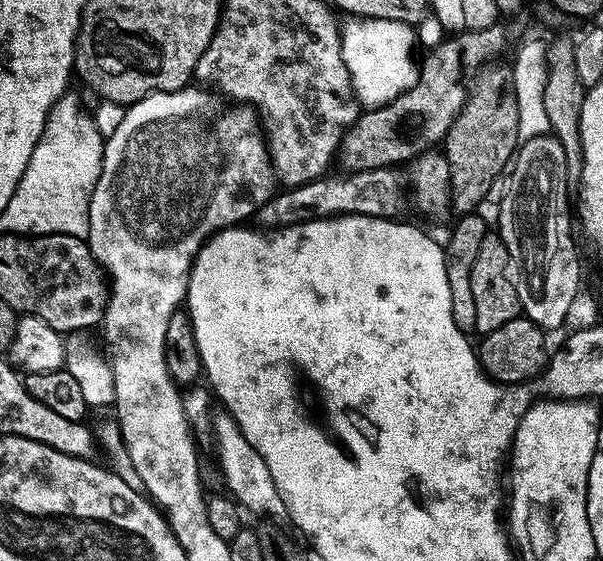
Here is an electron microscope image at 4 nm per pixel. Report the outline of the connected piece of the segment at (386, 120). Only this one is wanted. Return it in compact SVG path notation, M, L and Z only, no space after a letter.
M496 26L464 31L434 45L424 60L422 57L419 81L408 92L385 106L364 111L354 120L339 144L338 163L340 160L351 174L378 168L394 169L399 166L395 164L406 165L446 140L449 126L453 126L461 106L467 101L468 85L465 80L463 84L463 68L475 70L484 62L496 59L494 56L503 48L501 29Z

